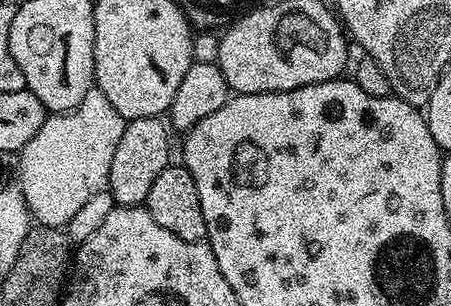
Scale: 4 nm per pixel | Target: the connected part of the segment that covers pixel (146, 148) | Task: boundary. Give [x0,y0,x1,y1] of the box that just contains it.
[107,117,170,205]

